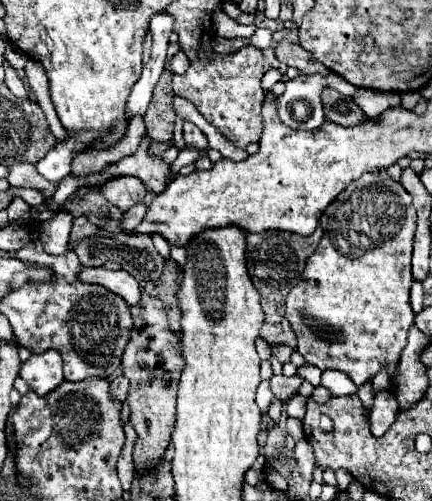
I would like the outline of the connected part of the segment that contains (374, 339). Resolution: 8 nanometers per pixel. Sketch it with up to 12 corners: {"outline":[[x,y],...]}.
{"outline":[[364,173],[286,297],[296,349],[394,377],[414,323],[410,193]]}

